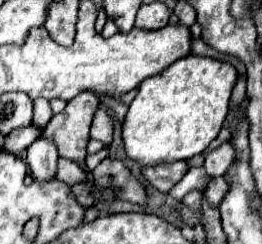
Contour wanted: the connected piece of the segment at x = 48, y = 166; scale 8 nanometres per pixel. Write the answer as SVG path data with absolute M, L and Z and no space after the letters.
M39 137L35 143L29 145L27 149L27 165L29 171L35 179L35 183L45 183L51 181L57 173L57 149L51 141Z

